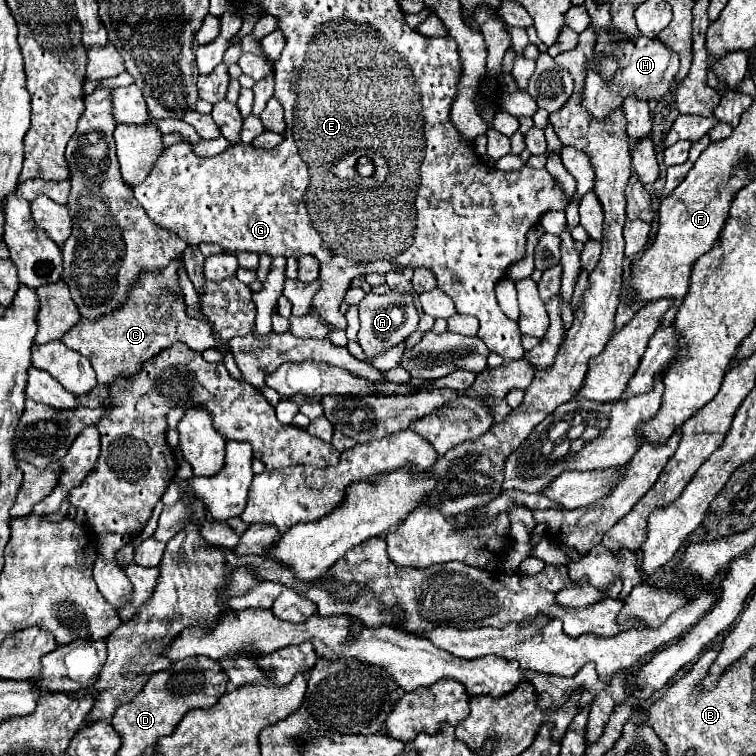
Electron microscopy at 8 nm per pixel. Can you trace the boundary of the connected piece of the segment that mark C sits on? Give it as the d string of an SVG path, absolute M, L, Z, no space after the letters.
M173 259L167 267L155 271L143 271L135 283L131 283L129 295L123 307L111 311L109 315L101 315L99 319L81 319L73 329L63 335L63 343L85 355L95 373L99 383L113 383L121 375L139 373L141 367L155 357L159 351L167 349L175 341L187 343L193 351L205 351L215 347L215 339L211 327L197 319L185 315L183 307L183 293L177 279L179 259Z

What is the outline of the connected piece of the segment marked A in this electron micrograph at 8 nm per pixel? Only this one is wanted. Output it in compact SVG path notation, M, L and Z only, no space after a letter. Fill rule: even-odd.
M391 291L387 295L367 293L359 303L359 319L361 319L361 329L357 341L367 353L367 357L375 357L387 347L393 347L403 339L407 339L417 329L419 313L415 307L415 297L411 293L399 293L399 291Z

